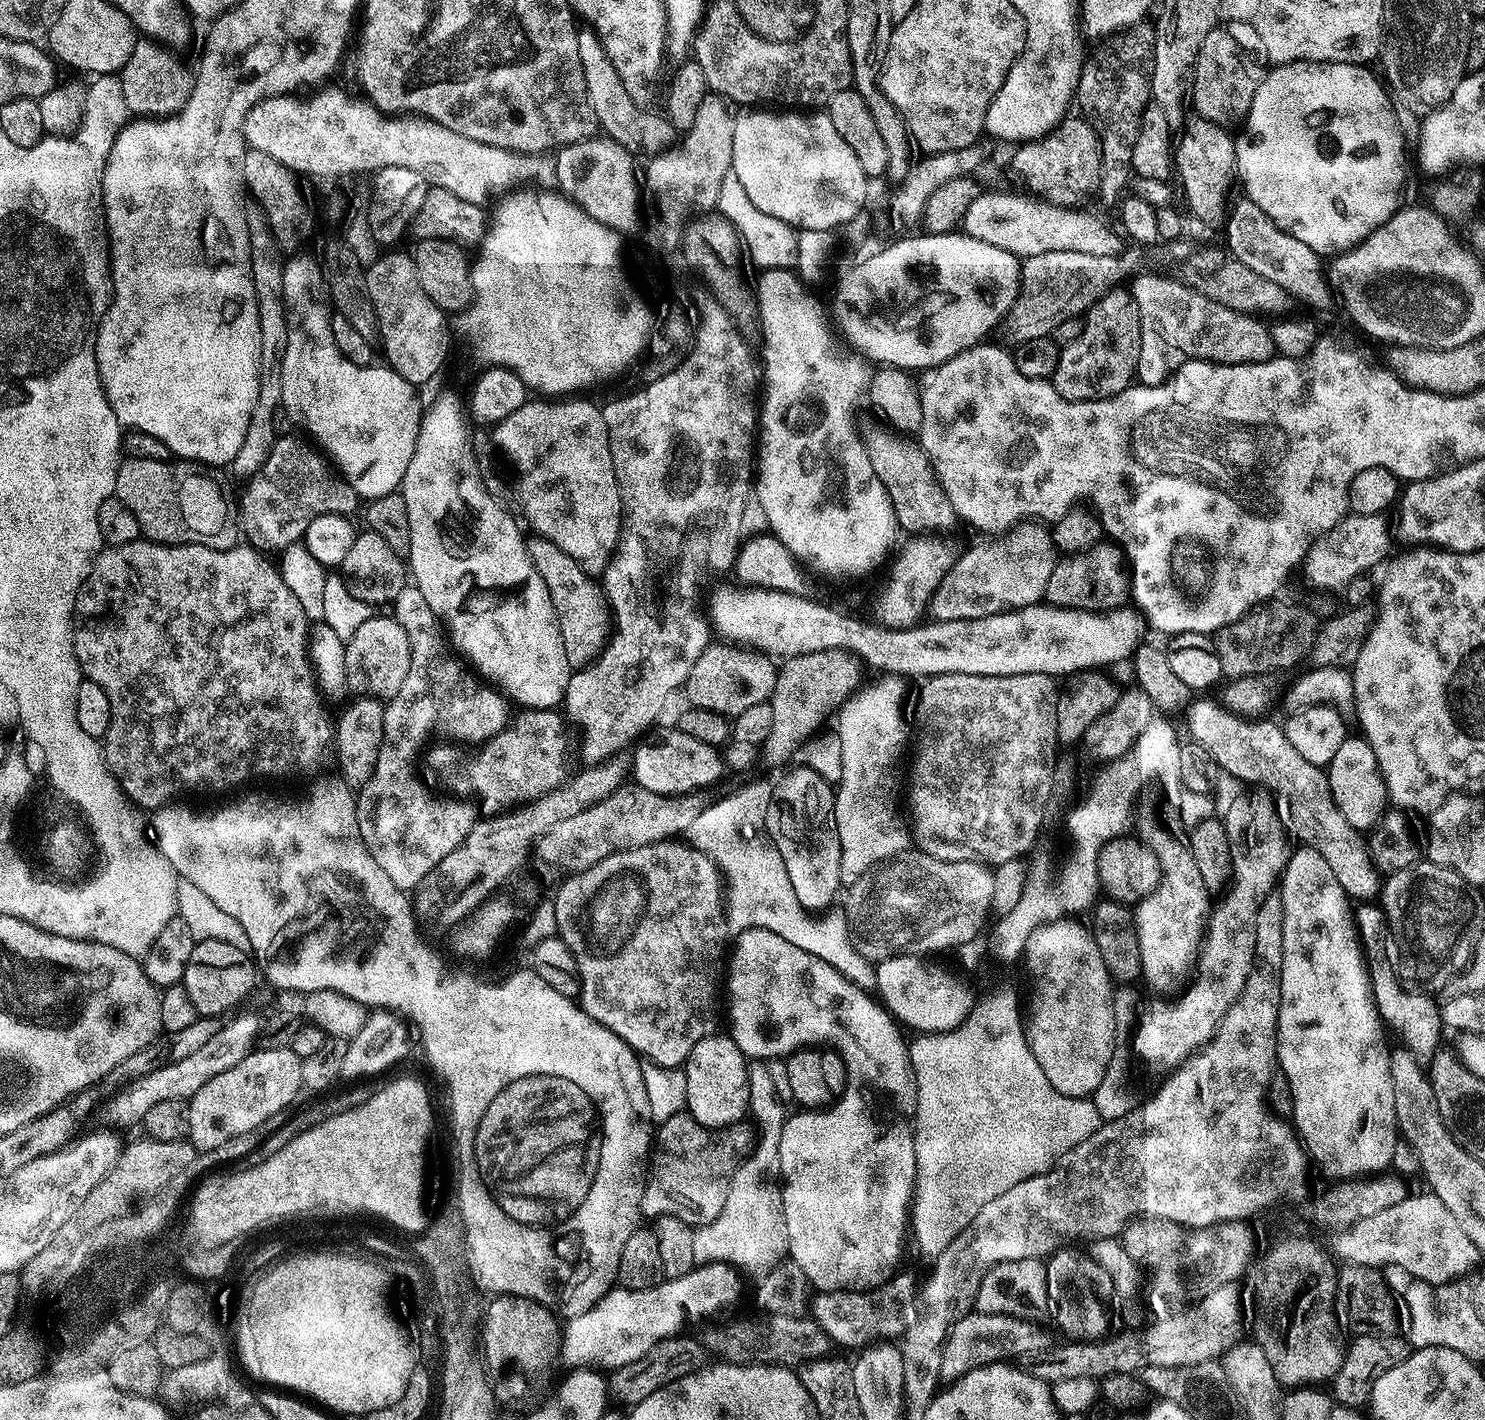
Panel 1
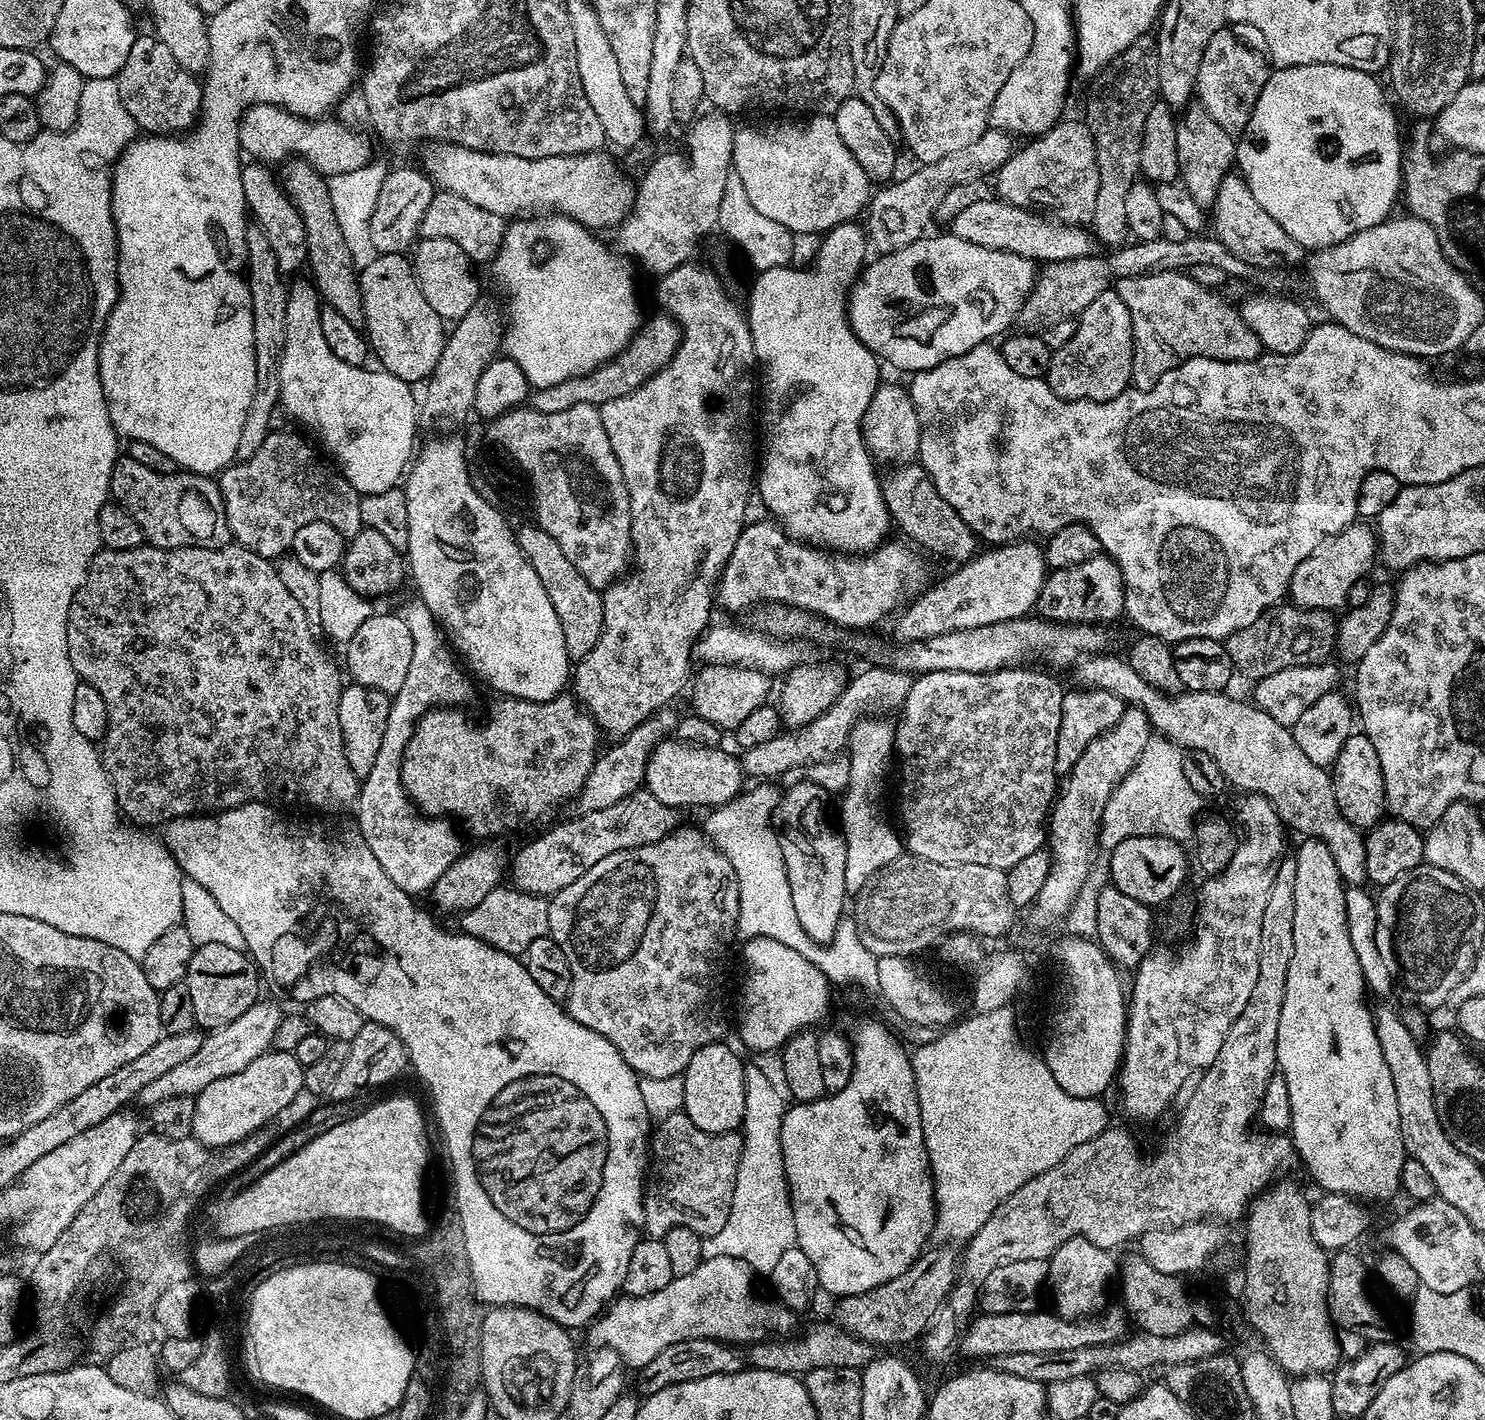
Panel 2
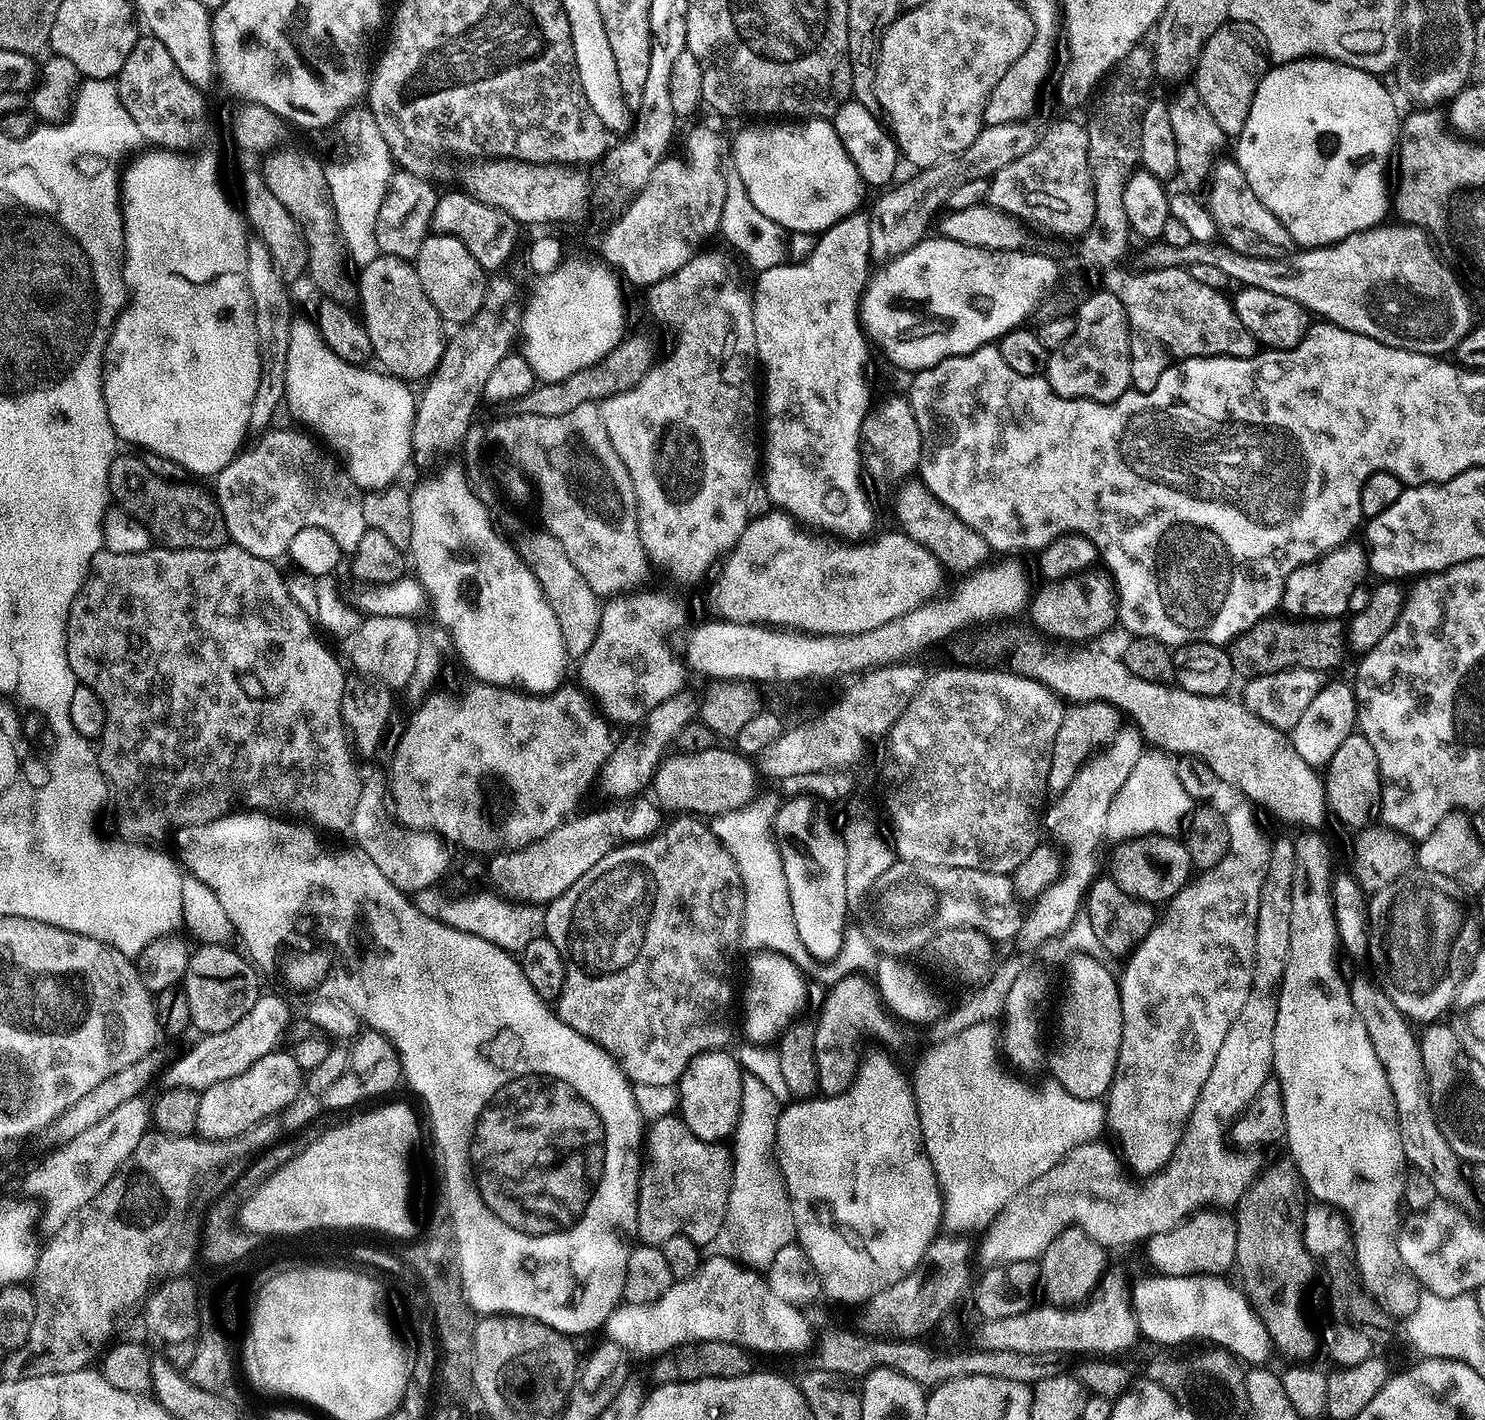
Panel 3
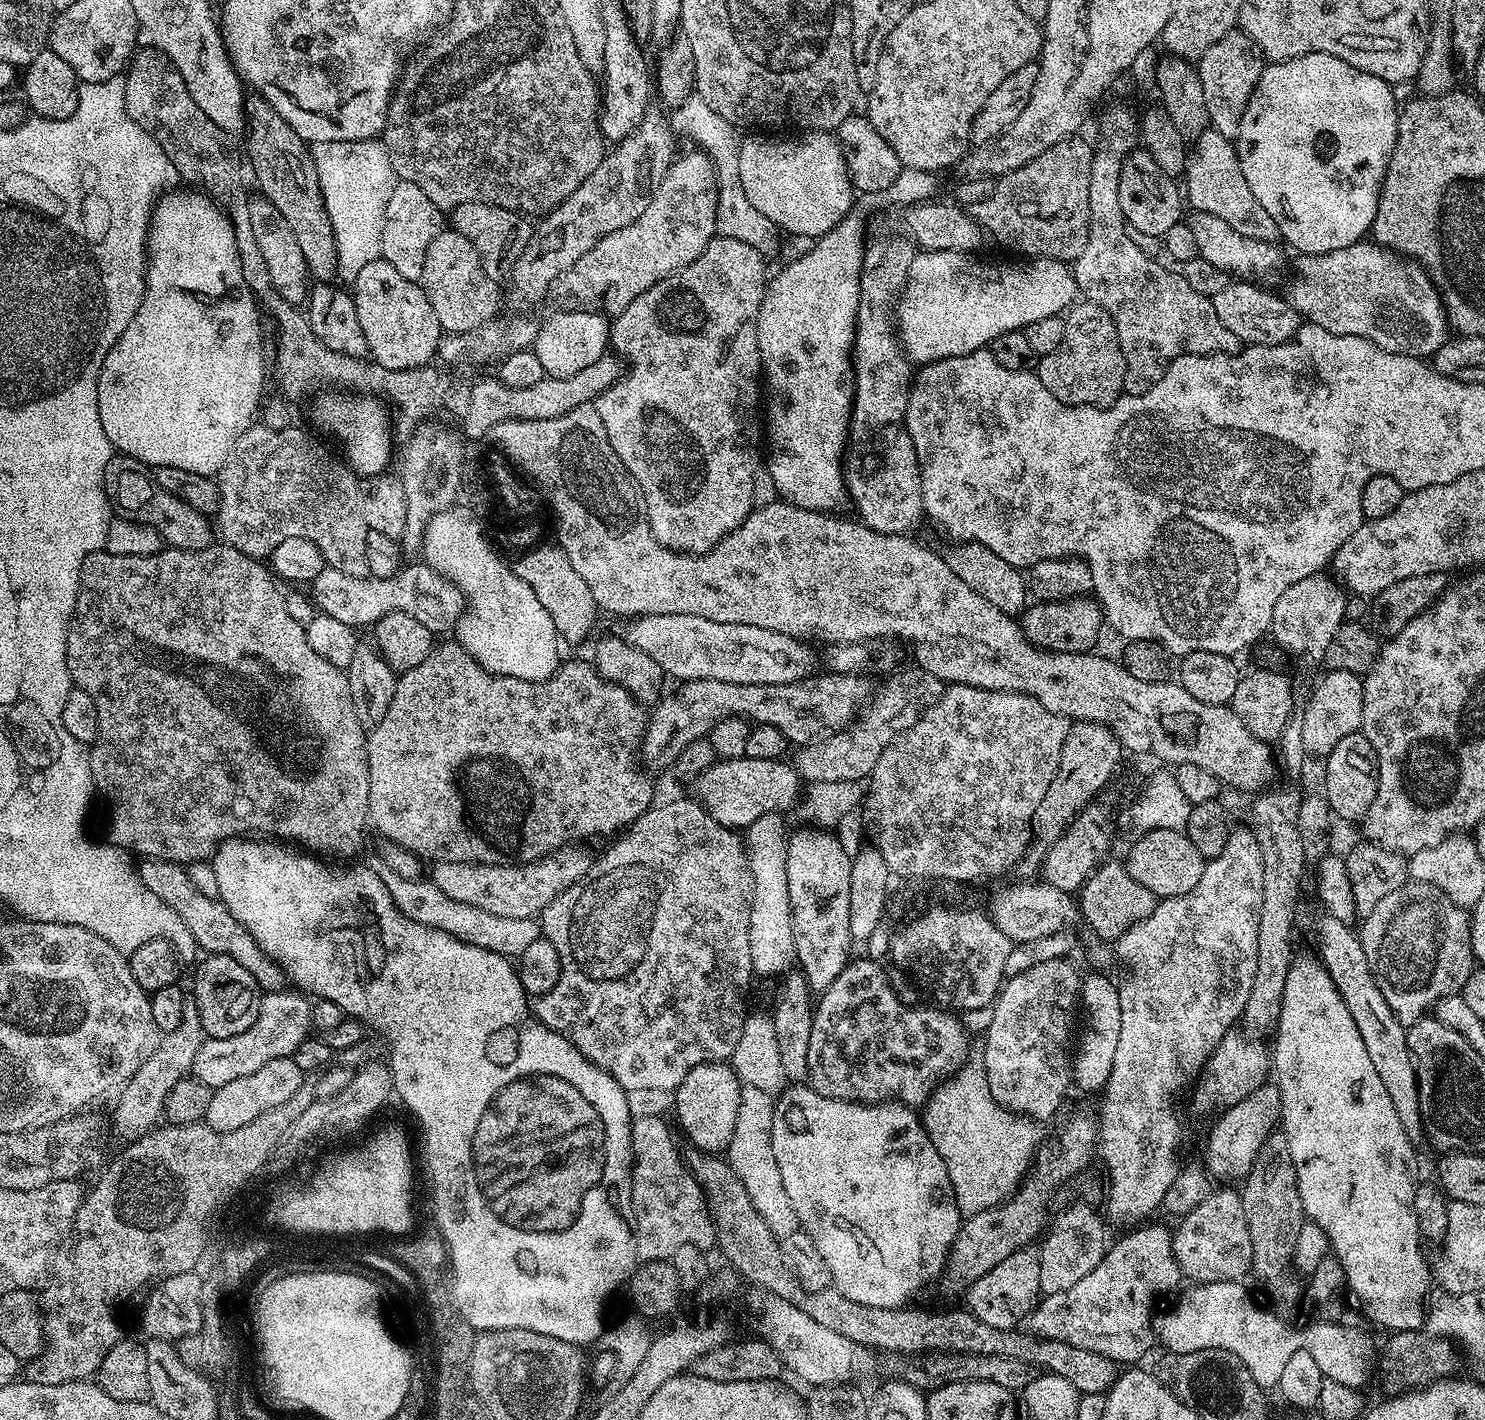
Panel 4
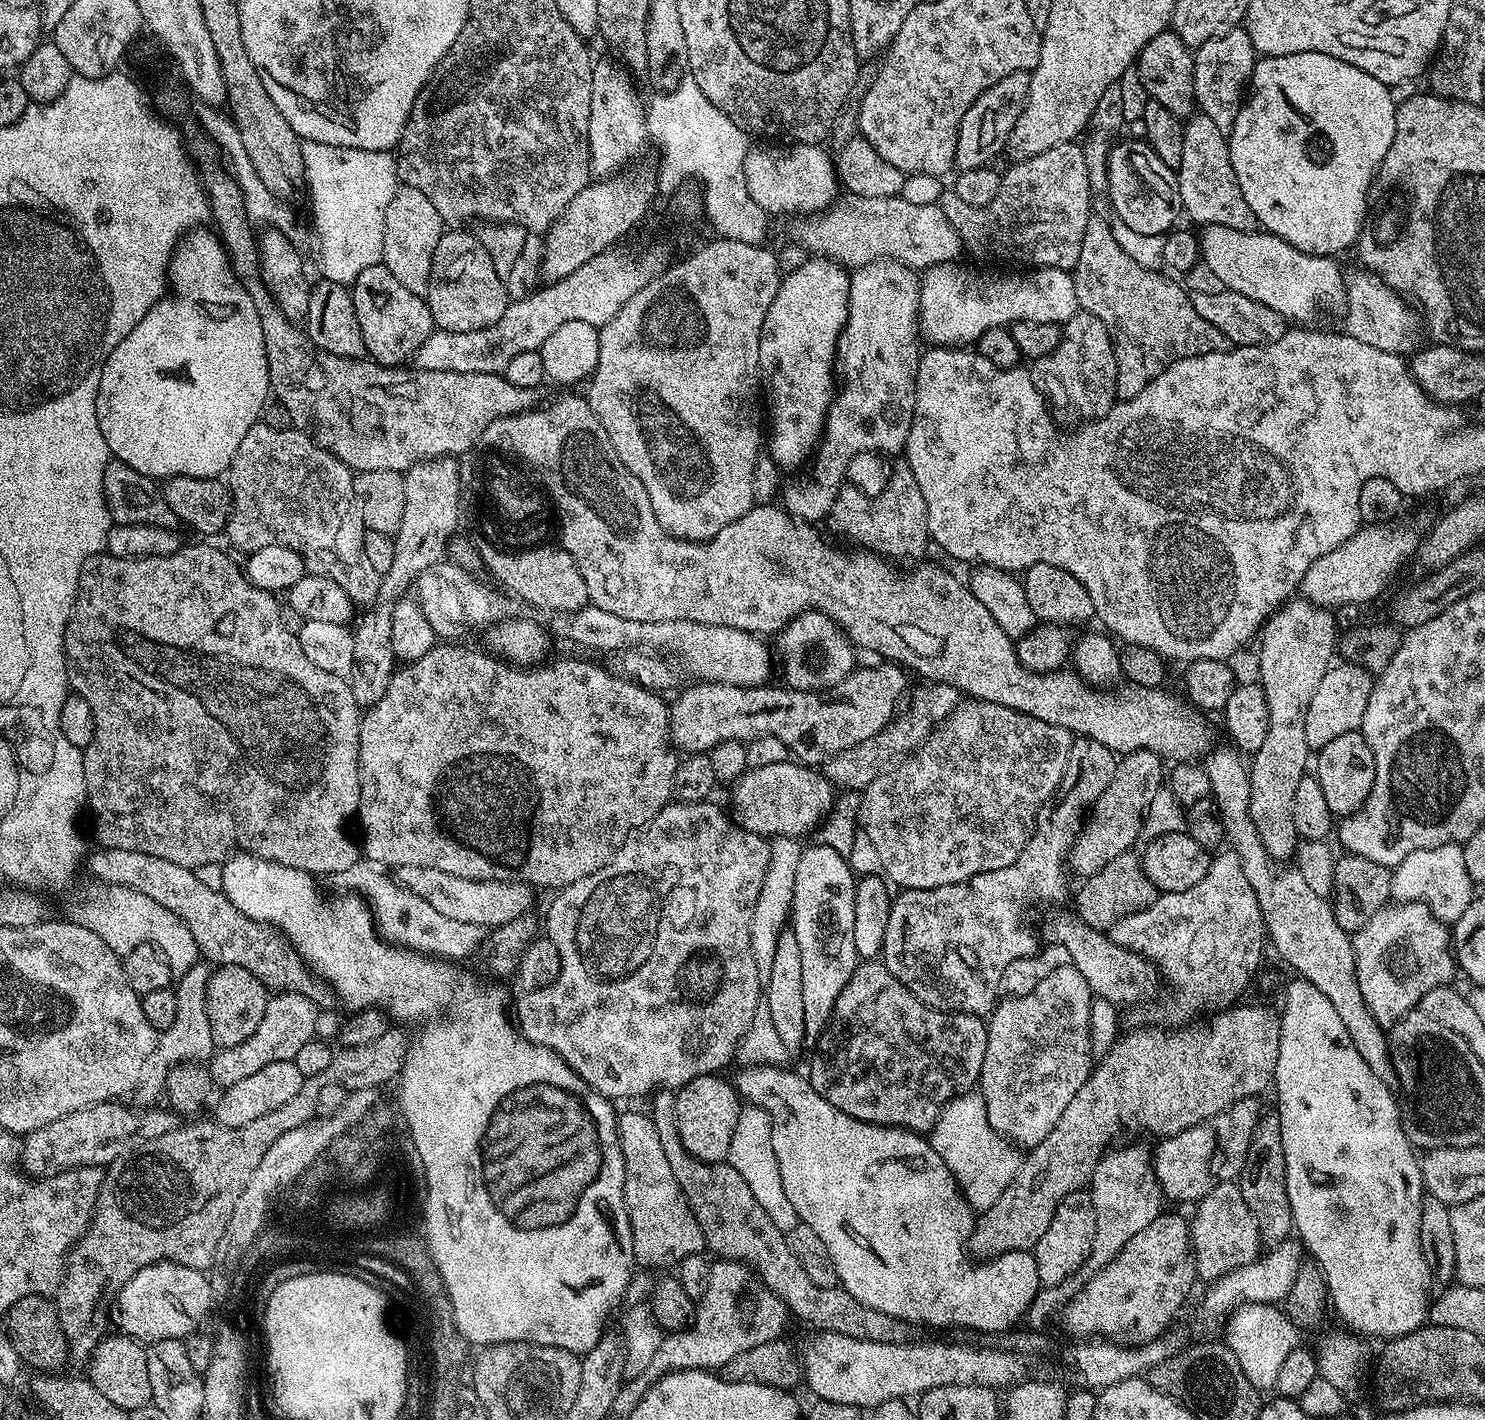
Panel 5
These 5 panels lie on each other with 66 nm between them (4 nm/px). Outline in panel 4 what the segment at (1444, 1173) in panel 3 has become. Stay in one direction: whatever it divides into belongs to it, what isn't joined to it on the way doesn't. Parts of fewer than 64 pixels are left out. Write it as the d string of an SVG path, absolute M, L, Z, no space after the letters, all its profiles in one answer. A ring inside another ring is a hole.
M1327 914L1321 917L1320 933L1316 936L1317 942L1320 943L1318 959L1330 974L1334 986L1338 986L1342 1002L1346 1002L1346 1010L1350 1010L1350 1018L1354 1018L1358 1034L1362 1034L1366 1054L1370 1054L1370 1062L1374 1062L1374 1070L1378 1070L1378 1078L1382 1078L1382 1086L1386 1086L1386 1094L1390 1094L1390 1102L1394 1102L1394 1110L1398 1110L1398 1122L1402 1122L1406 1134L1413 1142L1419 1141L1419 1136L1424 1132L1424 1121L1420 1119L1416 1067L1412 1061L1405 1025L1400 1024L1390 1006L1386 1006L1386 998L1382 998L1382 992L1378 990L1376 980L1366 962L1359 935L1338 918Z

